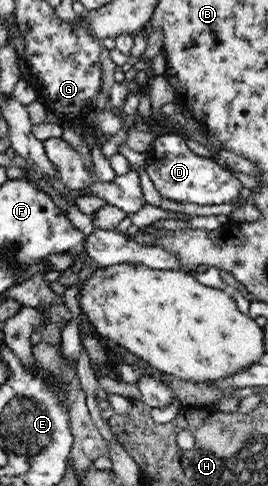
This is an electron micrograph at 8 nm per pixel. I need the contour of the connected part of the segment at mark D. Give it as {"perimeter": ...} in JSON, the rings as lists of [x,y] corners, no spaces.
{"perimeter":[[[166,134],[155,138],[153,148],[146,153],[145,170],[154,187],[166,199],[176,203],[214,206],[241,199],[242,182],[211,158],[198,156],[185,142],[185,138]]]}

